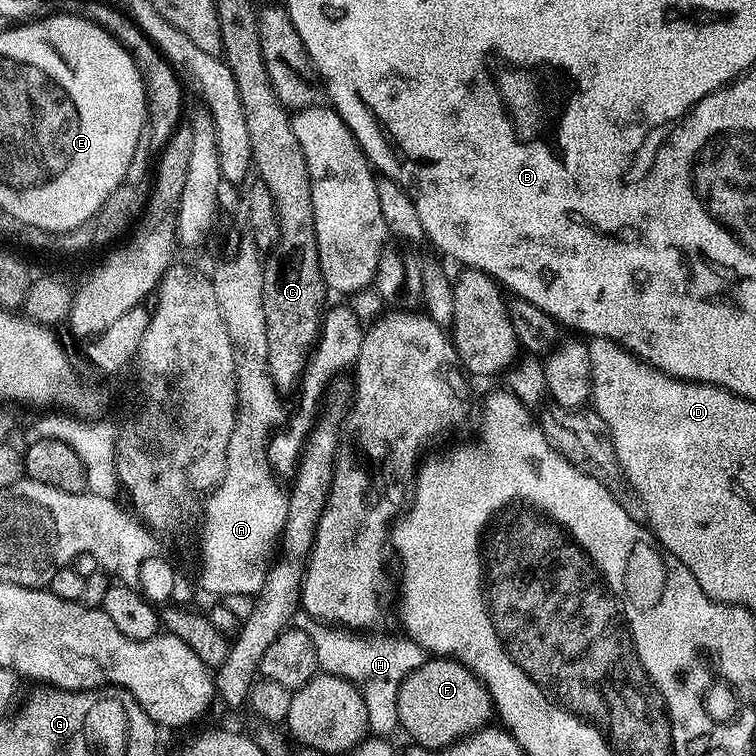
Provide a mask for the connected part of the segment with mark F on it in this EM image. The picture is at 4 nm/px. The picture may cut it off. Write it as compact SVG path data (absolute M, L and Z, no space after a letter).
M428 658L424 664L409 673L402 681L397 696L399 727L406 730L412 736L417 736L419 747L445 748L469 736L471 732L477 732L479 728L489 727L494 720L492 696L488 688L465 664L459 664L456 660L447 658Z

